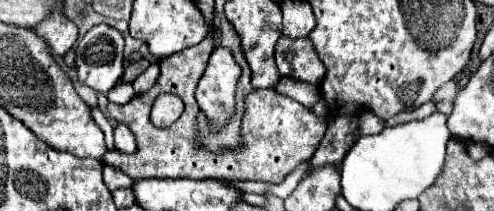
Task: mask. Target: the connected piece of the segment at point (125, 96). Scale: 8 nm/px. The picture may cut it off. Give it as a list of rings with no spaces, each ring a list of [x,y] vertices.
[[[120,83],[118,87],[114,87],[112,91],[108,91],[108,95],[106,95],[112,103],[120,103],[120,105],[124,105],[126,101],[130,101],[132,97],[134,97],[134,87],[130,85],[130,83]]]

